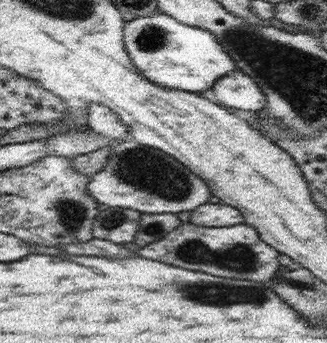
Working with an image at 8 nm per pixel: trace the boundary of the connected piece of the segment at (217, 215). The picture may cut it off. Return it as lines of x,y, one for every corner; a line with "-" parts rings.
204,203
190,213
189,221
194,225
206,227
231,226
242,223
242,213
234,207
220,205
220,203

